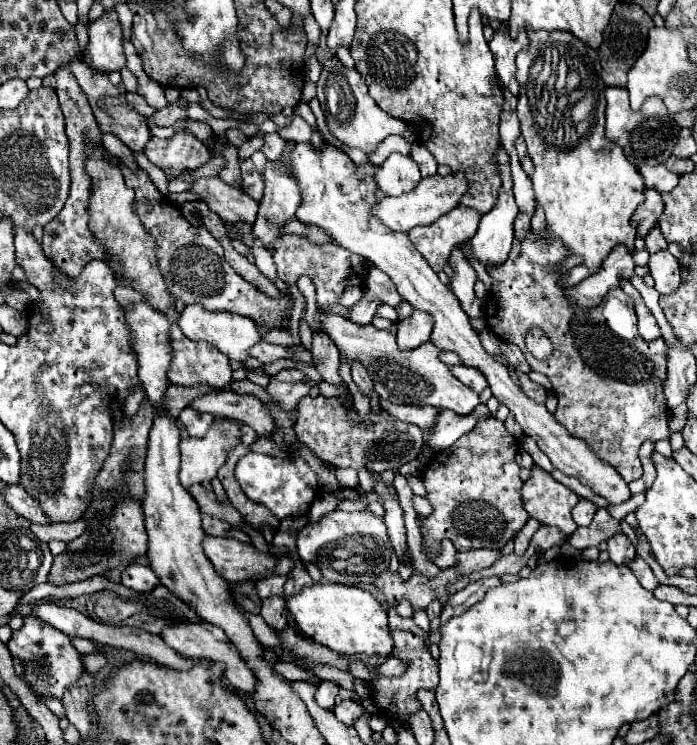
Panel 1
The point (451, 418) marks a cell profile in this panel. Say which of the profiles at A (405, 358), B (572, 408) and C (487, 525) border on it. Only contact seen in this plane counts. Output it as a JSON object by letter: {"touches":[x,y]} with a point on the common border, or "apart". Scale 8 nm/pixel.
{"A":{"touches":[460,413]},"B":"apart","C":{"touches":[463,434]}}

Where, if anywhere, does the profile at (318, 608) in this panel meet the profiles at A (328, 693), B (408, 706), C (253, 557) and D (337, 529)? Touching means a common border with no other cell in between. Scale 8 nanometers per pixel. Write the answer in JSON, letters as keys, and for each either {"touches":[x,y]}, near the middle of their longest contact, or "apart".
{"A":"apart","B":{"touches":[393,643]},"C":"apart","D":{"touches":[342,583]}}

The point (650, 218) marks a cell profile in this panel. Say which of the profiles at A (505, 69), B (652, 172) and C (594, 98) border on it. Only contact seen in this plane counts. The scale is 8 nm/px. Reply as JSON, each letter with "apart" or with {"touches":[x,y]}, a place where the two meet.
{"A":"apart","B":{"touches":[653,189]},"C":{"touches":[635,210]}}

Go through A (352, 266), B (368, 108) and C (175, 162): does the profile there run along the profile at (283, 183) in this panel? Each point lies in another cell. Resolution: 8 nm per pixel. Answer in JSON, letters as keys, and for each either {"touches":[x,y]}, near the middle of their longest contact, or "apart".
{"A":{"touches":[275,240]},"B":"apart","C":"apart"}

